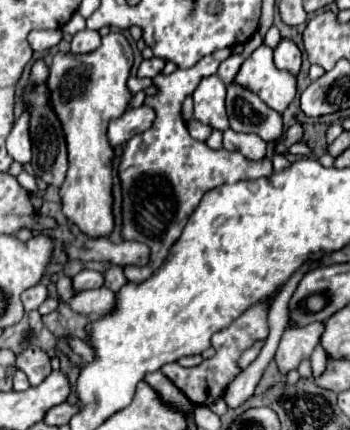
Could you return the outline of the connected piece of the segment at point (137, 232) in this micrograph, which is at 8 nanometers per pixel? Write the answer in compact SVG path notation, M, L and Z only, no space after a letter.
M230 49L214 51L206 57L202 57L194 67L190 69L176 69L170 75L158 73L154 77L154 85L158 87L158 93L154 97L146 97L146 105L154 107L156 119L154 125L134 135L126 147L124 155L118 167L118 175L122 181L122 235L128 241L142 241L152 249L152 261L146 267L126 267L124 275L128 283L144 283L150 279L150 275L164 263L168 257L172 245L180 239L190 215L200 205L202 197L226 183L238 183L242 179L252 181L256 177L270 177L274 173L272 161L268 157L260 161L248 161L244 155L238 155L238 151L226 151L226 149L210 149L206 143L196 141L188 135L186 123L182 121L180 107L182 101L194 93L198 83L204 77L210 77L218 71L218 65L230 57Z

